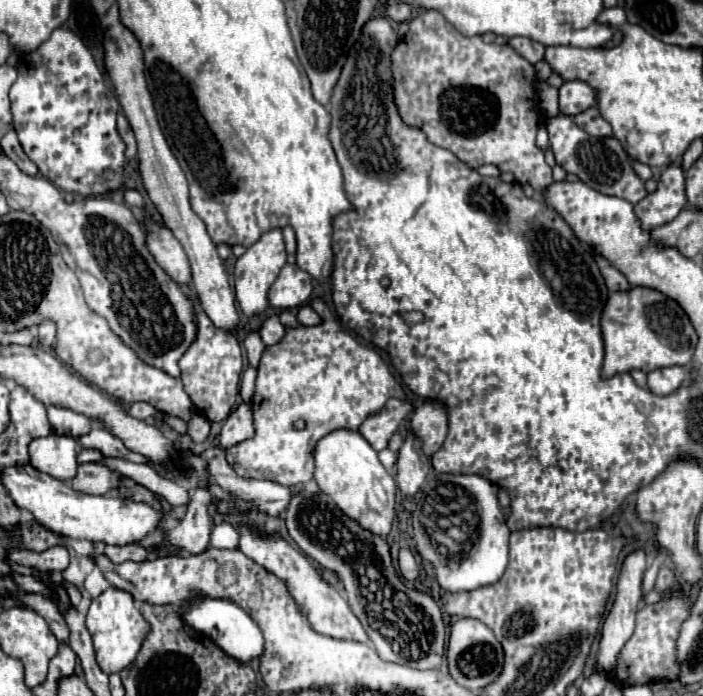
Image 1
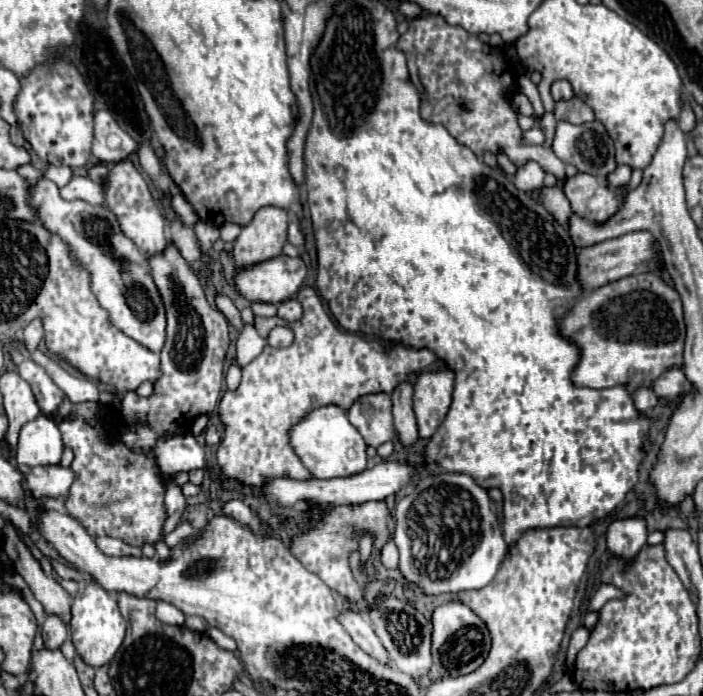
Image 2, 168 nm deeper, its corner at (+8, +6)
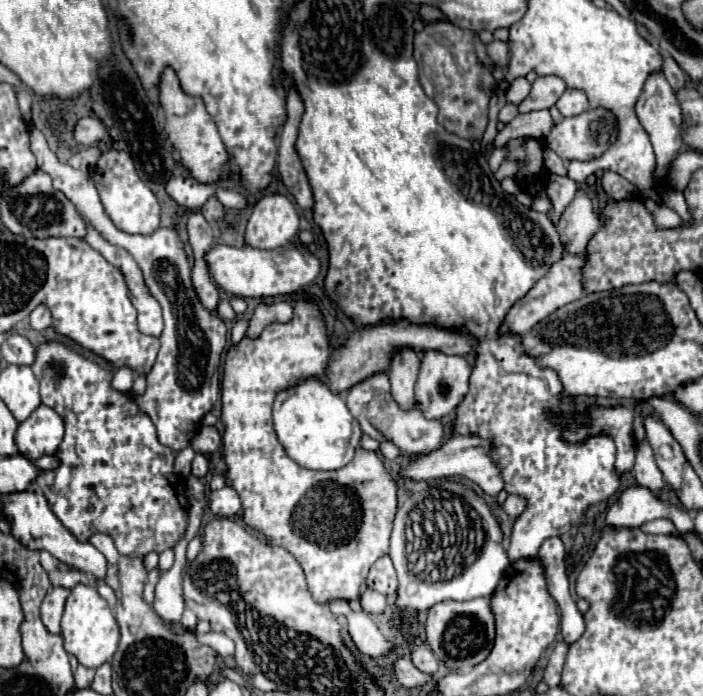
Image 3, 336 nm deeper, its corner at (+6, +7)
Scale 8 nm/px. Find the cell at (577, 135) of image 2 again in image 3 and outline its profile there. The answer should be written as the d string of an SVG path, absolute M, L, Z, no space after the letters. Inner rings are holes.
M592 108L582 114L564 118L546 136L546 146L564 160L594 160L600 158L618 138L618 120L606 108Z

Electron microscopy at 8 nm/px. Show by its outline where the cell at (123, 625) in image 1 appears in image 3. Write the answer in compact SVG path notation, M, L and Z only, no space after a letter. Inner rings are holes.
M78 584L70 590L66 598L64 614L62 614L62 638L64 650L78 658L78 662L86 668L98 668L104 662L110 662L120 640L120 630L108 602L96 592L94 586Z

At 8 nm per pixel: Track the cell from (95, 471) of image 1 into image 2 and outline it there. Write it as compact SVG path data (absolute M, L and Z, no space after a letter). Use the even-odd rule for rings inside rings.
M60 465L34 467L26 469L26 473L30 473L30 489L34 489L34 493L46 493L46 497L66 497L76 481L76 473Z

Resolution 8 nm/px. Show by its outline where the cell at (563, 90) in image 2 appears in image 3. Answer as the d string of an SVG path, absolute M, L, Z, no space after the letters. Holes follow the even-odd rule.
M538 76L532 84L532 90L528 98L518 106L520 112L532 112L532 110L544 110L552 108L560 94L564 92L566 84L558 76Z

